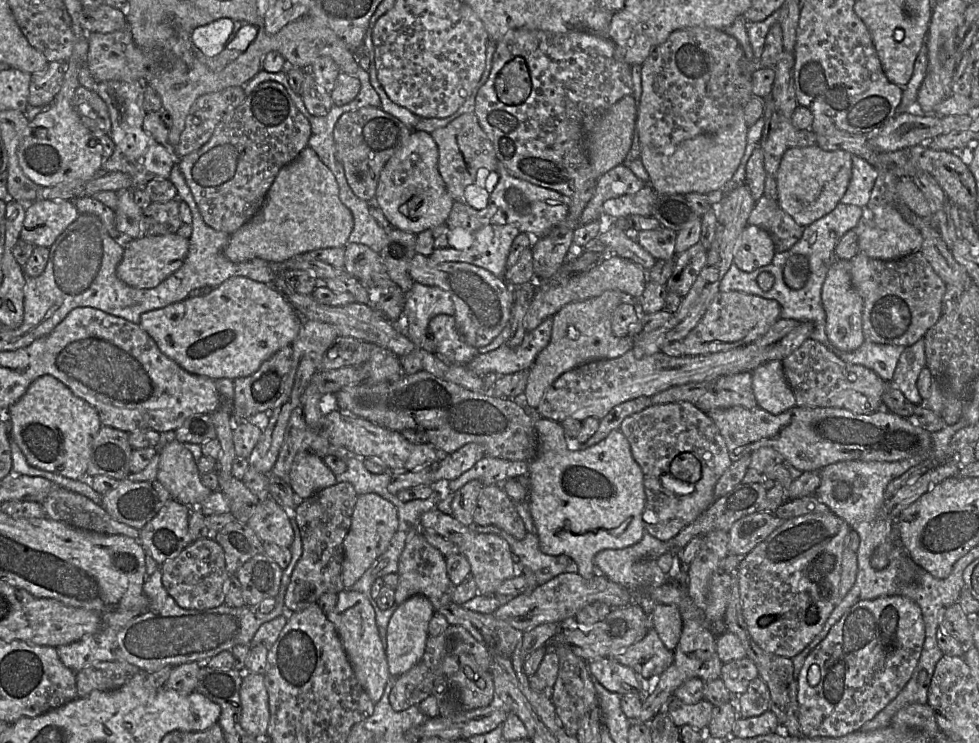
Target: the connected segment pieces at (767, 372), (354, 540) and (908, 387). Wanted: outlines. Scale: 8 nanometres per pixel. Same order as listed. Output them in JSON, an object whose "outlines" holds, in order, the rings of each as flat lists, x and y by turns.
{"outlines":[[[780,360,767,361,752,371,752,389,758,407,773,415,781,414,796,405]],[[376,493,358,495,352,514,351,526,344,539,342,581,350,589,372,563,388,548,398,528,397,508]],[[922,338,912,346,905,347,891,381,903,393,906,400,915,405,925,404,916,387,918,376,925,366,925,342]]]}

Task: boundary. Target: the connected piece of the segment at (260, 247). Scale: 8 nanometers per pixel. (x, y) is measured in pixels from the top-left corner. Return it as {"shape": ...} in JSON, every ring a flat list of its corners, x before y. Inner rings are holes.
{"shape":[[306,146,293,161,279,170,257,213,230,234,225,255,233,262,253,258,284,262,313,249,345,247,353,225,351,211,339,198,334,174,317,153]]}

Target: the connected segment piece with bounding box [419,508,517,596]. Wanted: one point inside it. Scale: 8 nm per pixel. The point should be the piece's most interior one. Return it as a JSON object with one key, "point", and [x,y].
{"point":[490,557]}

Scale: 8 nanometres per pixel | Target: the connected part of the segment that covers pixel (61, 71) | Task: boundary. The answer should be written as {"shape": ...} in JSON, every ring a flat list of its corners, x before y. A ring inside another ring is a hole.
{"shape":[[53,61,43,71,31,73,28,104,34,107,50,105,62,87,67,69,67,62]]}

